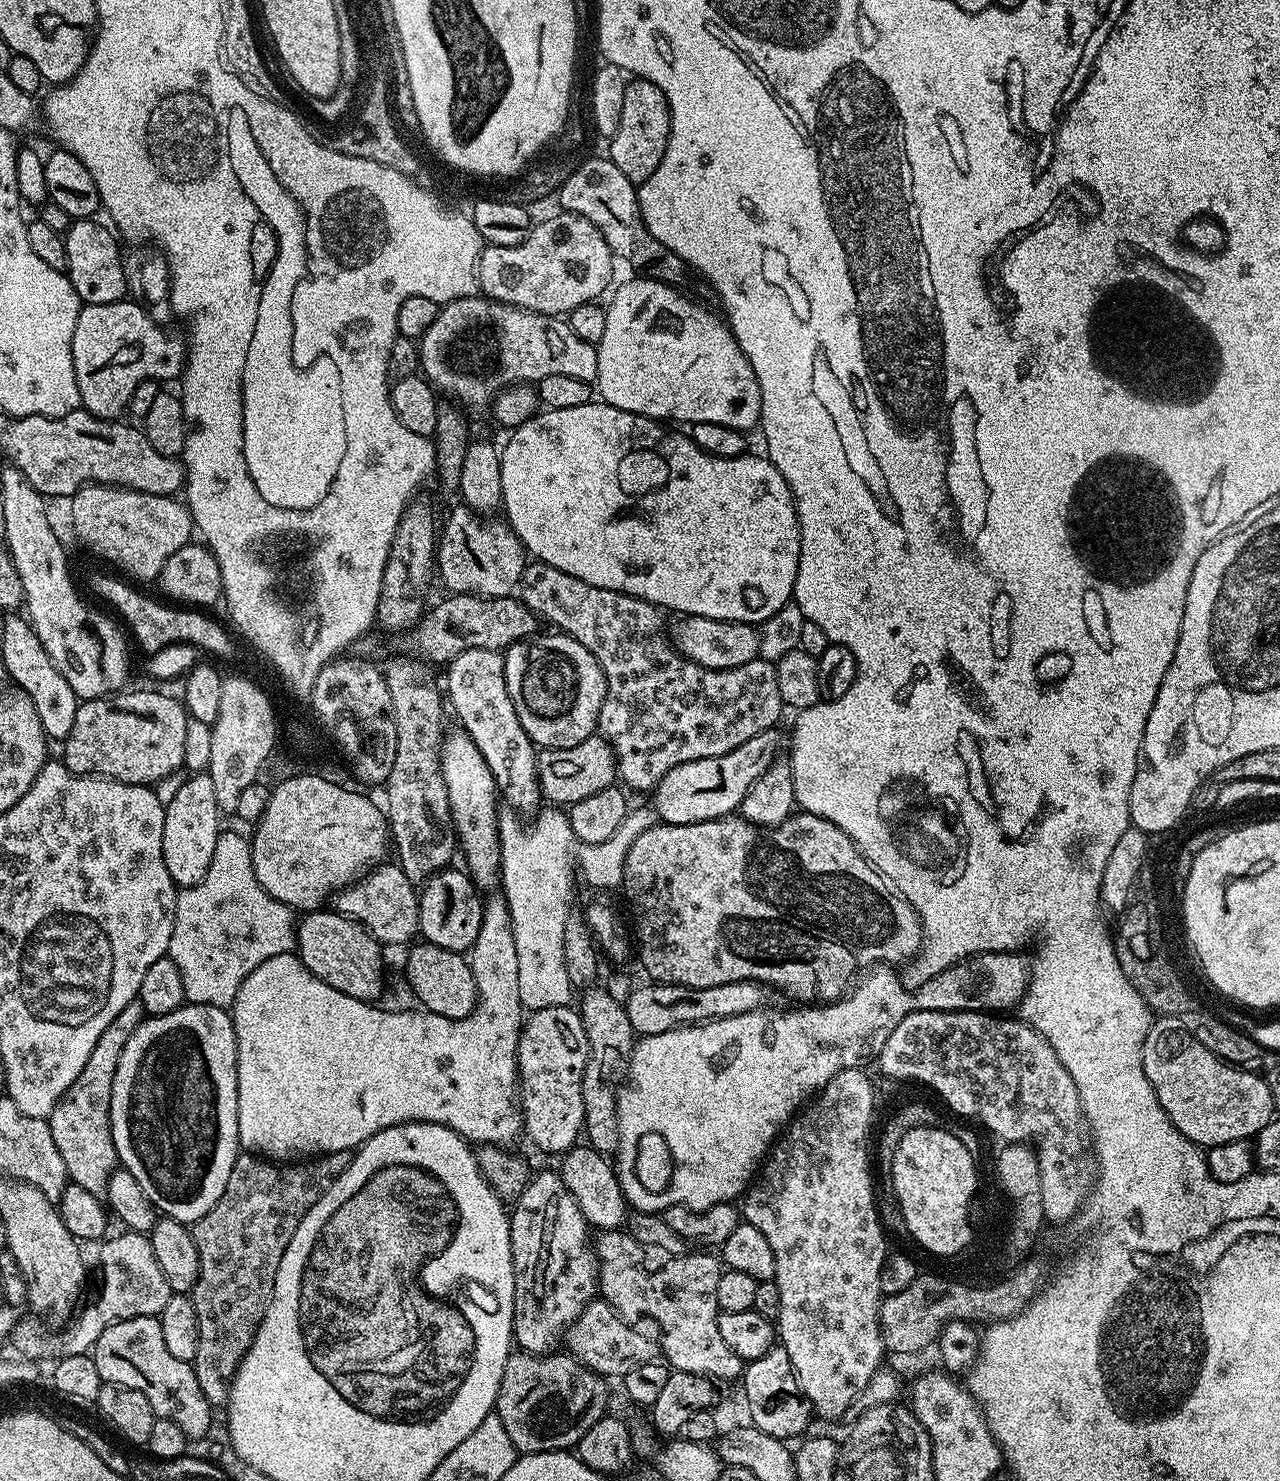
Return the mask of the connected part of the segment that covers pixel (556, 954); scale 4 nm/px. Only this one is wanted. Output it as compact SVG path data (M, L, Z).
M544 806L539 809L531 817L532 820L528 824L528 828L524 828L524 824L519 815L512 810L504 810L499 813L498 819L500 821L500 883L499 887L502 889L504 900L508 904L510 912L510 922L514 930L514 946L518 950L518 994L520 995L520 1003L524 1005L525 1009L537 1012L543 1008L550 1006L568 1006L573 1003L572 995L574 989L570 978L566 978L566 962L562 958L562 934L566 934L566 918L573 915L574 908L572 908L572 895L576 892L576 868L580 871L580 876L592 888L616 888L621 887L624 878L624 867L626 866L626 854L630 854L630 846L634 846L634 838L638 838L638 834L642 834L646 829L651 828L654 823L654 812L651 807L636 808L633 807L626 814L626 818L622 818L622 826L618 826L618 830L614 830L614 835L611 838L606 838L606 842L594 842L593 844L581 844L578 837L574 834L574 830L568 821L567 811L561 810L556 806Z

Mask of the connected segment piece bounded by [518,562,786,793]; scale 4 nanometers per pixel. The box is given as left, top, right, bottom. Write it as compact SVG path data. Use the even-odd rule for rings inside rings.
M528 562L525 563L522 570L522 578L518 585L518 599L543 623L545 620L546 623L553 624L556 627L553 629L582 642L582 646L586 646L586 650L590 650L590 654L594 654L606 682L606 698L602 702L602 710L598 714L596 726L599 735L608 741L613 754L616 755L616 770L619 779L625 780L623 783L629 789L632 787L636 792L651 793L658 786L658 782L662 782L665 774L674 770L674 766L682 766L682 762L694 762L698 758L710 758L718 754L726 754L730 750L742 746L742 742L750 742L750 738L754 738L754 734L762 734L767 728L777 727L778 721L776 719L779 718L780 711L785 711L786 706L782 702L782 694L778 694L778 674L773 661L757 658L746 662L746 666L738 666L730 670L714 670L713 668L698 666L694 661L687 660L683 654L673 648L671 639L666 635L666 624L664 628L665 613L656 605L646 602L642 598L631 596L625 592L606 590L602 586L590 586L590 582L582 582L582 578L574 578L574 574L566 574L549 564Z

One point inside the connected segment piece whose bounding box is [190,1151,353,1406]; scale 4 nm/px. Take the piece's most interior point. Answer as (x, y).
(241, 1239)

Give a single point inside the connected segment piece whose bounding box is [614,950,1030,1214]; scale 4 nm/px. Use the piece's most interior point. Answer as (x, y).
(718, 1094)

